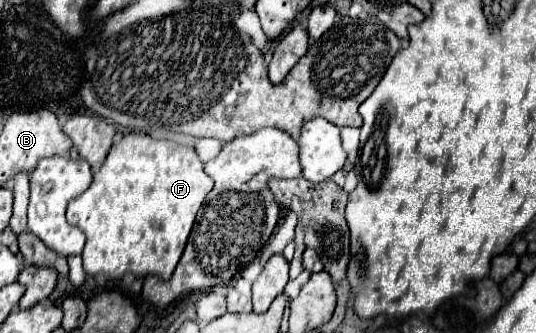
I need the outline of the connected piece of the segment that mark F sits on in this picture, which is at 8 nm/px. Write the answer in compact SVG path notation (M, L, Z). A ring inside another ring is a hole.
M145 133L125 135L111 147L107 161L93 173L93 183L89 189L67 207L67 223L79 227L87 237L83 249L85 273L91 277L103 273L107 281L119 281L129 271L141 279L155 275L161 281L167 281L185 249L195 215L211 189L213 181L203 171L203 163L193 147L179 145L171 139L153 139Z

